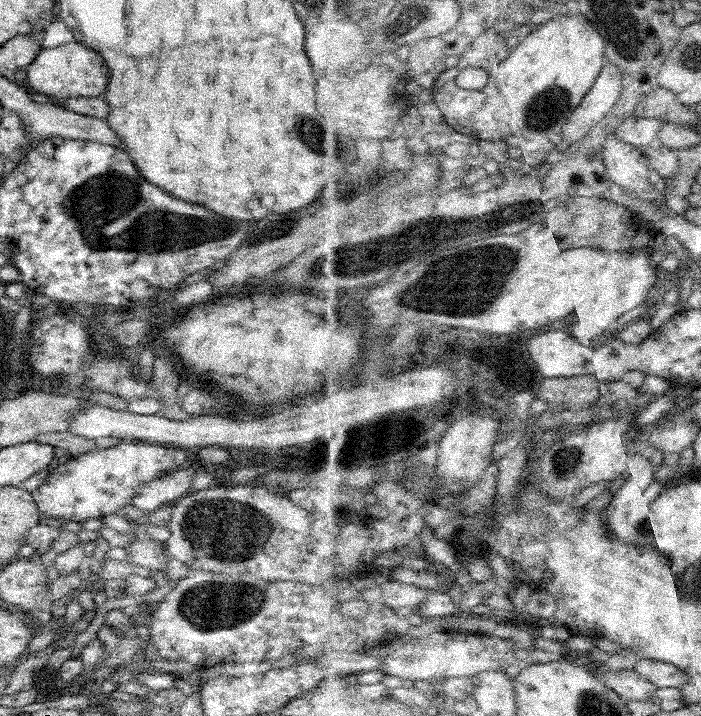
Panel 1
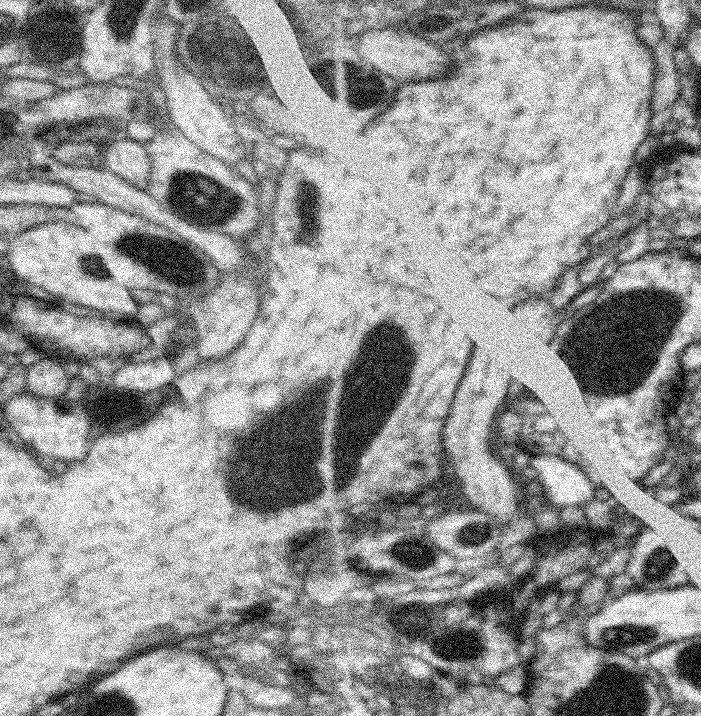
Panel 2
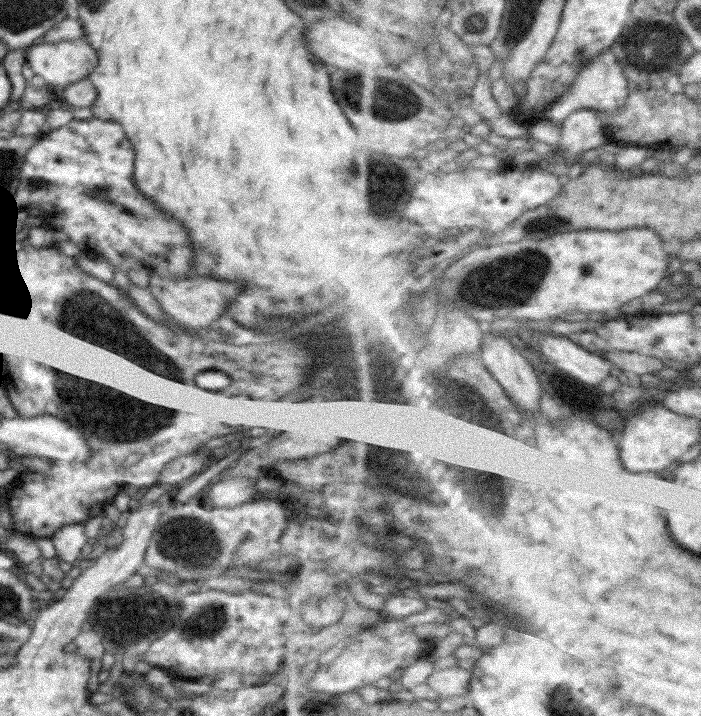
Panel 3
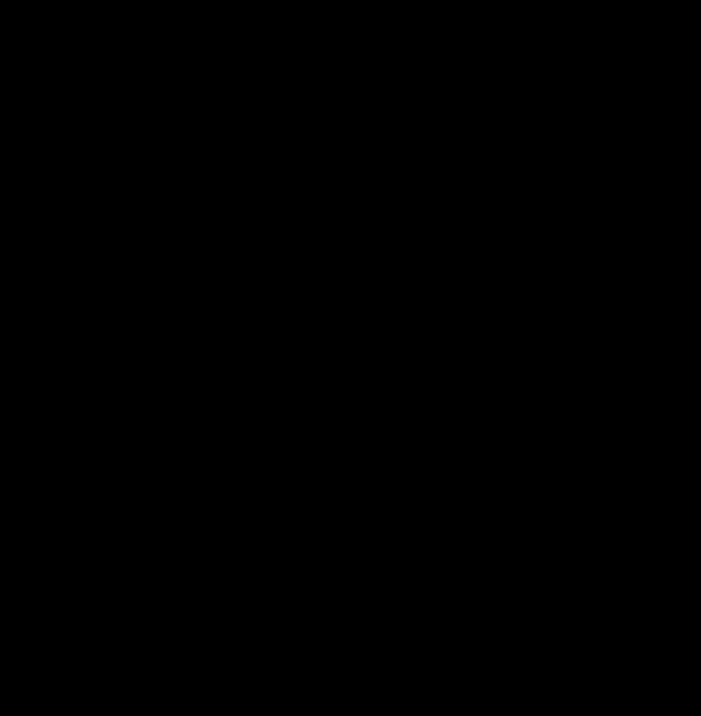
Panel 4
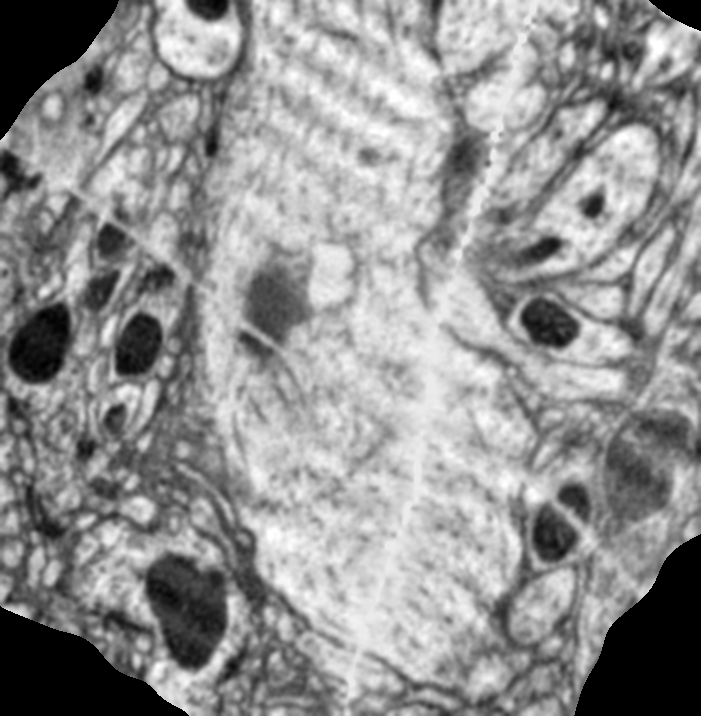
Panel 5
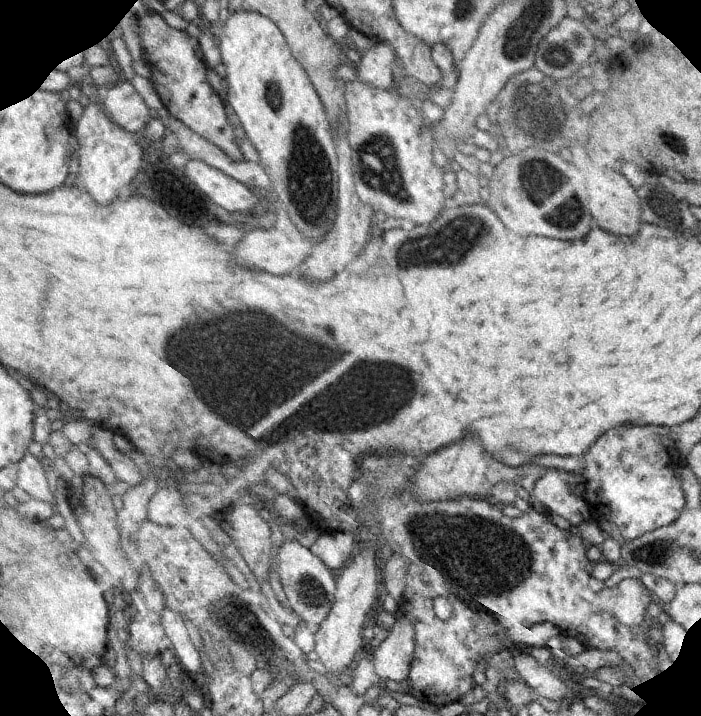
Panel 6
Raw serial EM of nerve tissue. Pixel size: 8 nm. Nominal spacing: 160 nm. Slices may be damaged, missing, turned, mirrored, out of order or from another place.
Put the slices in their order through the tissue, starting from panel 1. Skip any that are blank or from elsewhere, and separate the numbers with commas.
1, 3, 6, 2, 5

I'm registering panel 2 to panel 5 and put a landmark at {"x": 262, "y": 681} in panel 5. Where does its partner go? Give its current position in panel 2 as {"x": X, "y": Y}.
{"x": 681, "y": 228}

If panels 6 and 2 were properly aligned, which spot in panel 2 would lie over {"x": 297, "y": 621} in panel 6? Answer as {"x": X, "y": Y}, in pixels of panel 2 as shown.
{"x": 473, "y": 565}

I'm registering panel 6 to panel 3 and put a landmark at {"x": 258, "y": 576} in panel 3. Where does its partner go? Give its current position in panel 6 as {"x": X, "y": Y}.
{"x": 226, "y": 545}

